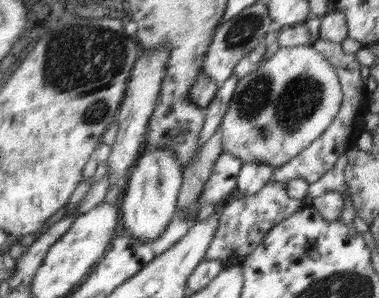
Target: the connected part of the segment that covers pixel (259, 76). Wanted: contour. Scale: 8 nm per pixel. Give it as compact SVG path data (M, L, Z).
M312 45L281 47L256 72L238 79L237 90L221 121L224 152L237 155L244 163L265 163L278 169L313 144L336 120L342 91L334 67Z

